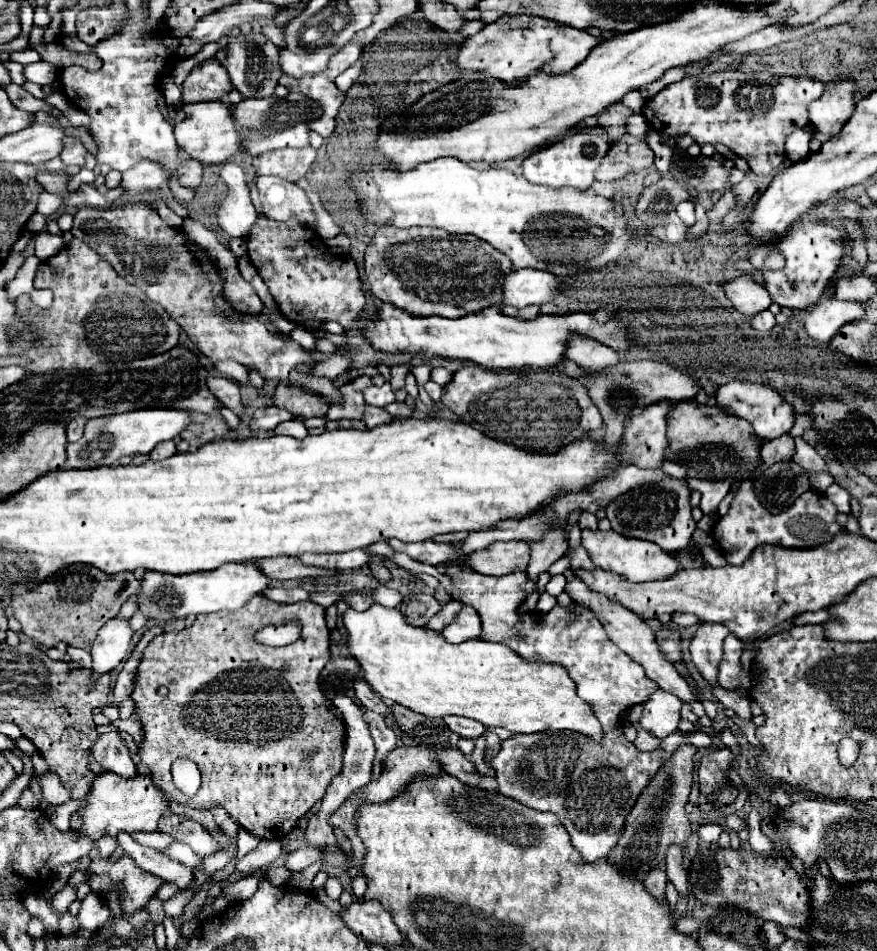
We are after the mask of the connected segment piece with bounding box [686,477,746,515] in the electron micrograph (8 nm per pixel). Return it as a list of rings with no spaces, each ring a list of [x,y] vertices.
[[[732,477],[732,481],[702,481],[702,479],[686,479],[686,481],[692,491],[702,493],[700,509],[704,511],[704,515],[708,515],[718,509],[718,503],[730,493],[734,483],[746,481],[746,477]]]

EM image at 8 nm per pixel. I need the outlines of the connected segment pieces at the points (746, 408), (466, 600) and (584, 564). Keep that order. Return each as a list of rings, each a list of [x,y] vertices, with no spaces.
[[[728,383],[728,385],[722,385],[718,389],[716,403],[720,407],[728,409],[730,413],[734,413],[736,417],[750,421],[752,427],[754,427],[754,433],[760,439],[766,439],[766,441],[788,433],[794,425],[794,415],[796,415],[794,407],[778,391],[764,387],[764,385],[758,385],[758,383]]]
[[[438,565],[436,569],[452,579],[452,599],[478,611],[482,622],[481,639],[504,643],[520,653],[520,657],[530,661],[540,659],[544,663],[558,663],[566,667],[576,681],[578,695],[592,703],[604,729],[602,743],[594,743],[592,739],[574,731],[514,735],[506,739],[500,753],[488,761],[496,769],[500,795],[512,797],[518,803],[538,811],[556,813],[584,861],[590,863],[606,857],[616,845],[636,797],[640,797],[642,789],[666,759],[662,749],[644,753],[636,749],[634,743],[628,743],[620,721],[620,713],[624,709],[646,703],[658,685],[646,677],[642,665],[632,661],[608,639],[598,617],[588,607],[576,603],[570,607],[556,605],[546,615],[520,615],[520,605],[532,591],[536,591],[536,583],[528,579],[526,569],[502,577],[480,575],[470,567],[444,569]]]
[[[582,547],[568,549],[566,555],[570,557],[570,569],[586,569],[586,571],[592,571],[594,569],[592,561],[588,559],[588,553]]]

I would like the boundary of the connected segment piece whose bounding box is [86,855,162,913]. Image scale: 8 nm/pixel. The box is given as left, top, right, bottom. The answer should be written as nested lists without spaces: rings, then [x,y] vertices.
[[[122,855],[116,861],[102,857],[93,859],[88,867],[86,879],[91,891],[102,897],[108,893],[108,889],[120,887],[120,905],[124,913],[140,911],[148,903],[148,897],[152,897],[162,885],[162,879],[136,867],[136,863],[128,855]]]

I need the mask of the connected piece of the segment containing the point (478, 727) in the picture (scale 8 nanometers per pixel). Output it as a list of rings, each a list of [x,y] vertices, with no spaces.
[[[444,717],[446,725],[450,727],[452,733],[460,735],[460,737],[468,737],[468,739],[476,739],[480,735],[486,733],[486,727],[474,719],[464,719],[464,717]]]

